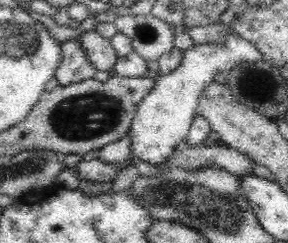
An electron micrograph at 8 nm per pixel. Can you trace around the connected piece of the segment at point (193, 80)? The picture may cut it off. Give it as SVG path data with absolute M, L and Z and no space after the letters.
M228 34L221 43L193 44L184 50L184 60L180 66L164 76L158 76L152 90L137 106L129 136L131 154L139 161L147 162L156 168L166 168L164 164L174 154L174 148L189 135L198 108L199 94L211 83L216 72L227 76L227 72L240 63L262 61L262 53L252 42L238 34Z

